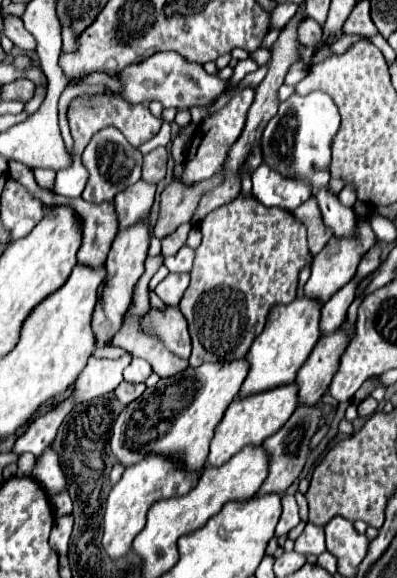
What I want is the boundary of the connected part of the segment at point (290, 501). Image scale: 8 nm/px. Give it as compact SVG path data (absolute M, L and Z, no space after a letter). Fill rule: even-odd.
M283 493L281 495L281 505L283 505L283 513L281 513L279 523L277 523L277 537L281 537L283 533L289 533L299 523L299 511L297 511L295 497Z

